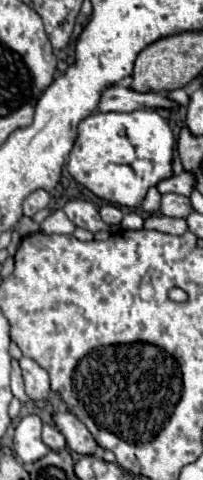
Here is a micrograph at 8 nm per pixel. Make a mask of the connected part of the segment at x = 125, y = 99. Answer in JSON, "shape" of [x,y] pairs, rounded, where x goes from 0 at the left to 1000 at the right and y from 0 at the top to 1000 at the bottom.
{"shape":[[[547,179],[507,192],[488,229],[498,233],[655,233],[695,225],[813,225],[813,229],[872,229],[882,217],[842,204],[764,192],[665,192],[645,183],[606,179]]]}

